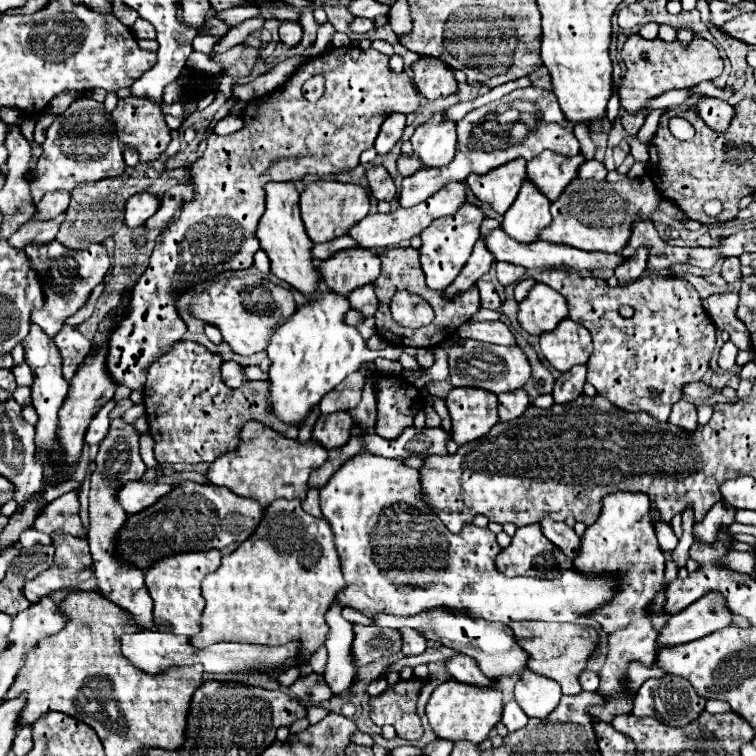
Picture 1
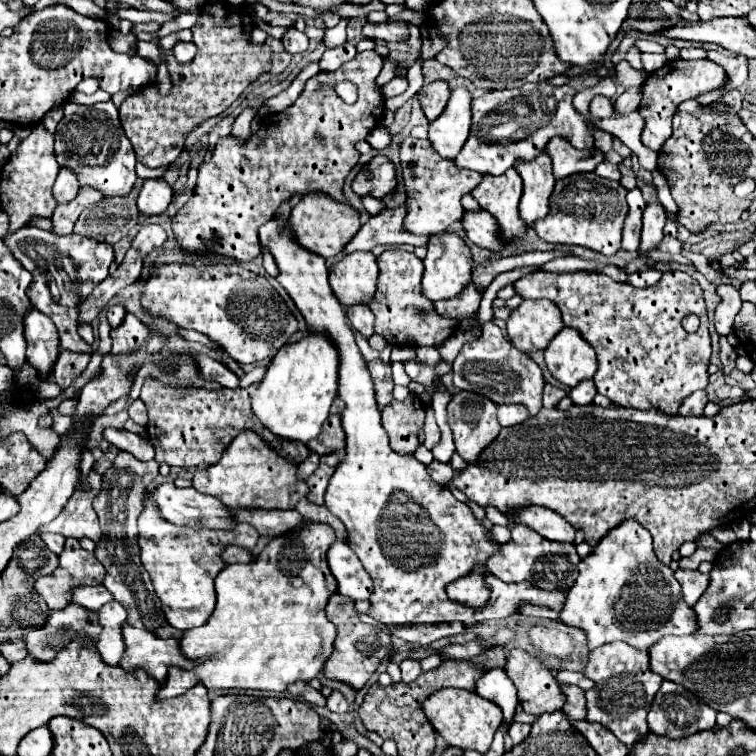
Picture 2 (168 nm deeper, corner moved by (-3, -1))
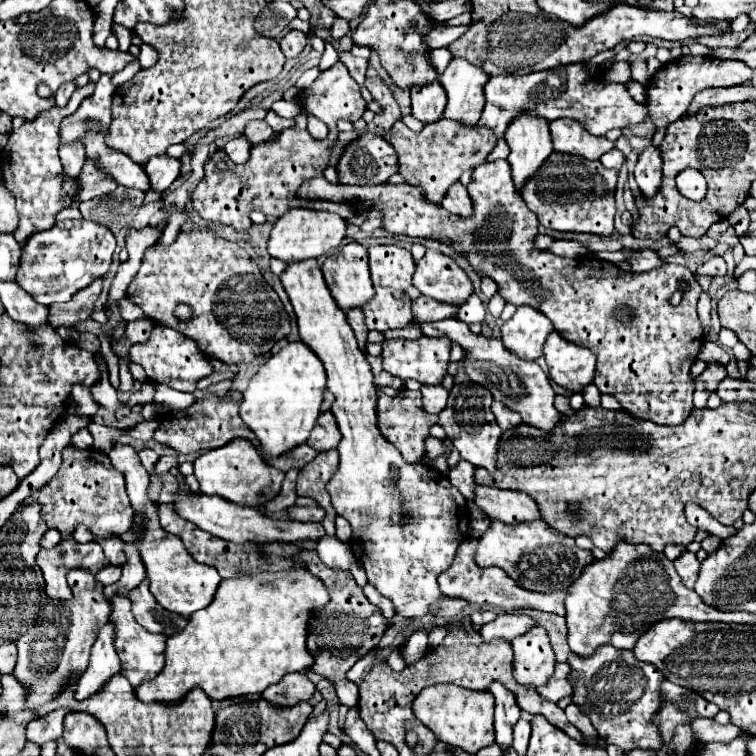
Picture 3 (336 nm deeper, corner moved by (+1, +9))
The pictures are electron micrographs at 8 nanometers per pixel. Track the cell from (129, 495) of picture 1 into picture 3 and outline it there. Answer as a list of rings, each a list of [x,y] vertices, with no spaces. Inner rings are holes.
[[[175,491],[173,501],[175,511],[195,523],[197,527],[205,529],[207,533],[213,533],[215,537],[233,541],[233,543],[245,543],[245,541],[317,541],[325,535],[325,529],[321,523],[297,523],[297,521],[273,521],[265,515],[261,515],[253,507],[241,507],[231,505],[231,501],[223,501],[221,497],[207,497],[205,493],[191,493],[191,491]]]

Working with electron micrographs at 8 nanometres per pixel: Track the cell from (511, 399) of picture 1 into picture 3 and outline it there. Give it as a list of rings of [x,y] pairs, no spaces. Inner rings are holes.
[[[493,401],[491,409],[493,409],[493,415],[495,415],[495,419],[497,419],[497,423],[499,423],[499,427],[503,431],[507,431],[507,429],[511,429],[511,427],[521,423],[519,413],[515,413],[513,409],[507,409],[507,405],[503,405],[499,401]]]

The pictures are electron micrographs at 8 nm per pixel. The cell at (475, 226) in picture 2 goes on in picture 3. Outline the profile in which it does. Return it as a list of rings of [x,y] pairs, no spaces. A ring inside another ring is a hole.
[[[457,181],[445,195],[443,203],[441,203],[443,209],[447,209],[449,213],[457,215],[457,217],[463,217],[467,219],[471,213],[473,213],[473,203],[471,203],[471,197],[467,193],[467,189]]]

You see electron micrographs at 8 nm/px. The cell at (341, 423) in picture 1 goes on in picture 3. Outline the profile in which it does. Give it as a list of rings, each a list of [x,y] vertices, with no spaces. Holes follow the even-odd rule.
[[[331,411],[321,413],[317,419],[317,425],[313,427],[307,439],[307,445],[311,445],[315,451],[327,451],[327,449],[337,447],[339,441],[341,441],[341,433],[339,433],[333,413]]]

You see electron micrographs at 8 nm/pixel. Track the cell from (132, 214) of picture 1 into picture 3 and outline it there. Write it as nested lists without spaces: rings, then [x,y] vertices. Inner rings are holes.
[[[161,155],[161,157],[153,157],[151,161],[147,161],[147,165],[143,169],[151,181],[151,191],[163,193],[177,179],[179,169],[181,169],[181,161]]]

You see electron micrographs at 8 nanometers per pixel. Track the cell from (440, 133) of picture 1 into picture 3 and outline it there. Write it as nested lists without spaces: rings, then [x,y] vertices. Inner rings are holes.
[[[451,59],[445,73],[439,77],[439,83],[447,93],[447,107],[443,117],[459,121],[461,125],[475,125],[485,105],[483,85],[487,79],[489,75],[469,61]]]

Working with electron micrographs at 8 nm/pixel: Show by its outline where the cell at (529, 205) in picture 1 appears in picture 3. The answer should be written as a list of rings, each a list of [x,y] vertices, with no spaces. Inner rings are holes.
[[[519,115],[511,127],[507,127],[505,141],[511,149],[507,161],[511,163],[513,183],[517,191],[521,191],[527,177],[531,177],[531,173],[535,173],[553,153],[549,125],[541,117]]]

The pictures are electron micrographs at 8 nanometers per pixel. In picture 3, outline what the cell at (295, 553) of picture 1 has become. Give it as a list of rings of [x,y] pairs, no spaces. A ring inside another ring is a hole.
[[[293,561],[293,567],[295,569],[289,569],[289,571],[281,571],[281,573],[269,573],[269,571],[263,571],[263,573],[257,573],[257,575],[239,575],[239,577],[233,577],[233,579],[223,579],[213,601],[201,609],[201,611],[195,611],[191,617],[189,617],[189,623],[187,627],[183,629],[183,633],[175,633],[175,637],[169,637],[167,639],[167,645],[165,645],[165,667],[163,671],[151,679],[151,681],[145,681],[141,683],[135,693],[141,701],[149,703],[149,701],[167,701],[167,703],[175,703],[179,701],[187,691],[191,691],[193,687],[201,687],[211,699],[231,699],[231,697],[241,697],[241,695],[253,695],[253,693],[263,693],[267,689],[267,685],[271,683],[277,683],[285,673],[289,671],[305,671],[309,665],[311,665],[311,653],[307,653],[307,625],[309,625],[309,617],[311,617],[311,611],[323,607],[327,601],[329,601],[329,593],[323,585],[323,581],[319,581],[311,571],[303,569],[303,565],[295,565]]]

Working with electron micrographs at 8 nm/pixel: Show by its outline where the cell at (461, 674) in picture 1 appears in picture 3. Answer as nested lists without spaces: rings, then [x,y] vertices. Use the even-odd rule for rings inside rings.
[[[499,683],[489,685],[491,695],[495,697],[495,743],[505,751],[511,745],[513,739],[513,725],[519,719],[519,705],[515,701],[515,695]]]

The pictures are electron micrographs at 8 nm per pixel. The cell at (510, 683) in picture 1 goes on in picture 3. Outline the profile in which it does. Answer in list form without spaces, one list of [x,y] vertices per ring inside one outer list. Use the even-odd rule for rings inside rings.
[[[557,663],[555,665],[555,673],[551,675],[549,683],[545,687],[539,687],[539,695],[557,703],[561,697],[567,697],[571,695],[571,681],[569,681],[569,675],[571,675],[571,667],[567,663]]]

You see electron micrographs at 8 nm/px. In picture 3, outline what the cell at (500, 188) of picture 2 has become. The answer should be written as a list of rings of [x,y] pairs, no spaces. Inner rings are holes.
[[[505,159],[479,165],[473,171],[473,177],[467,189],[469,189],[469,195],[473,197],[473,209],[475,209],[475,215],[471,219],[441,217],[441,207],[429,203],[423,195],[423,189],[411,187],[407,183],[403,185],[383,183],[383,185],[373,185],[373,187],[355,187],[355,185],[333,185],[323,177],[315,177],[301,185],[299,195],[331,199],[331,201],[349,201],[355,205],[357,213],[363,213],[369,209],[381,209],[383,227],[389,233],[453,241],[455,249],[461,251],[469,259],[469,263],[475,267],[479,275],[489,275],[491,279],[497,281],[499,293],[503,295],[507,303],[531,305],[539,309],[543,315],[551,319],[555,331],[559,331],[567,341],[583,345],[597,355],[597,369],[595,369],[593,383],[597,385],[601,393],[613,395],[621,403],[621,407],[637,419],[649,419],[661,425],[683,423],[693,411],[691,401],[693,401],[693,391],[695,391],[695,379],[691,377],[691,365],[695,363],[701,351],[701,345],[703,345],[703,327],[697,315],[697,297],[701,293],[701,285],[697,283],[695,275],[687,267],[671,265],[671,263],[663,263],[661,267],[655,267],[643,273],[625,273],[609,261],[601,261],[601,259],[589,261],[587,257],[581,257],[581,261],[573,261],[573,259],[551,255],[547,251],[539,251],[533,245],[533,237],[537,235],[539,221],[527,209],[525,201],[517,193],[513,185],[513,177],[511,177],[511,167]],[[681,279],[687,281],[687,293],[683,295],[681,303],[675,307],[669,303],[669,297],[677,291],[677,281]],[[623,309],[631,313],[627,321],[615,317],[615,313]]]

